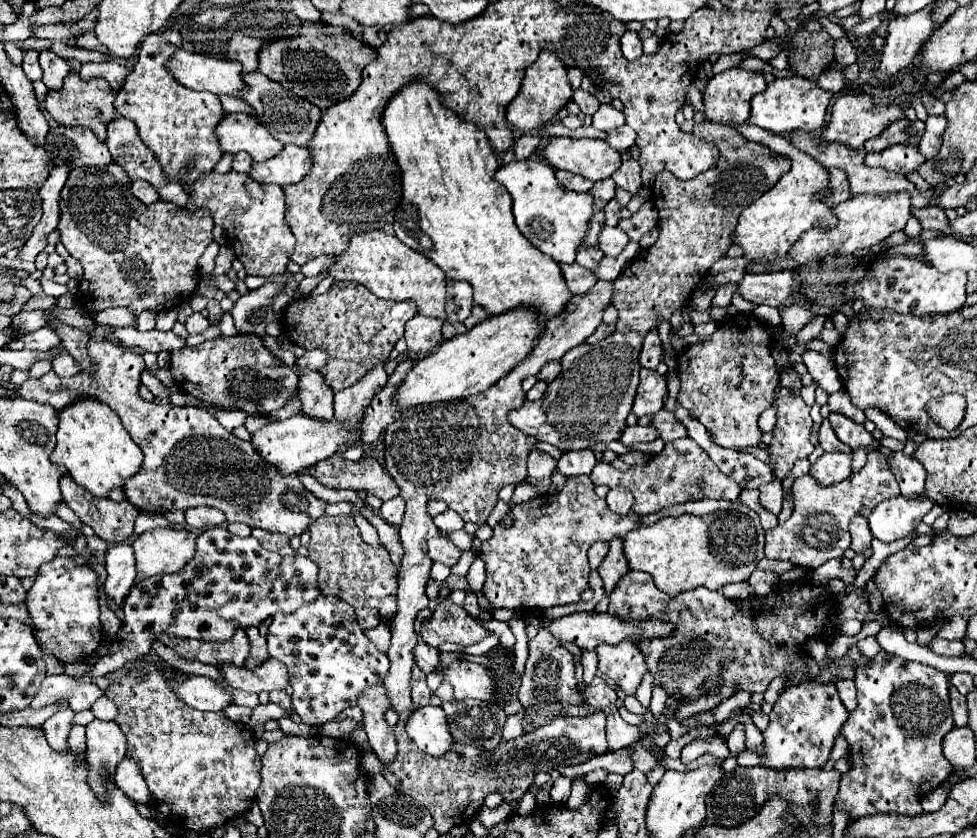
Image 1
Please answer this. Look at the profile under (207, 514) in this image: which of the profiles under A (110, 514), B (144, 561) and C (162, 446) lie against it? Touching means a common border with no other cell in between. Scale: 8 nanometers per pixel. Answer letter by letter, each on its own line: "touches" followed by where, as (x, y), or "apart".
A: apart
B: touches (190, 529)
C: touches (210, 507)

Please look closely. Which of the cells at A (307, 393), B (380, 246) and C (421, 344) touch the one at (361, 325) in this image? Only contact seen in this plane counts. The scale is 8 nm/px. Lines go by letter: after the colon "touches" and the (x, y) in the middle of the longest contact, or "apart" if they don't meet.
A: touches (325, 382)
B: touches (376, 295)
C: touches (406, 324)

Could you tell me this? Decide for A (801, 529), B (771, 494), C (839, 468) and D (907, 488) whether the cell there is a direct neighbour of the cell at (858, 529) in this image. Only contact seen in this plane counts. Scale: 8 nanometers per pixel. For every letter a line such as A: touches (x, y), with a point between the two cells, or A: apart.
A: touches (848, 526)
B: apart
C: apart
D: apart

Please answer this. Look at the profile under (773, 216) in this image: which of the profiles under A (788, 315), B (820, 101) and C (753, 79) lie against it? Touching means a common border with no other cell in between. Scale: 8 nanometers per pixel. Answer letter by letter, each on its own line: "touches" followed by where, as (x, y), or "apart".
A: apart
B: touches (771, 131)
C: touches (737, 123)

